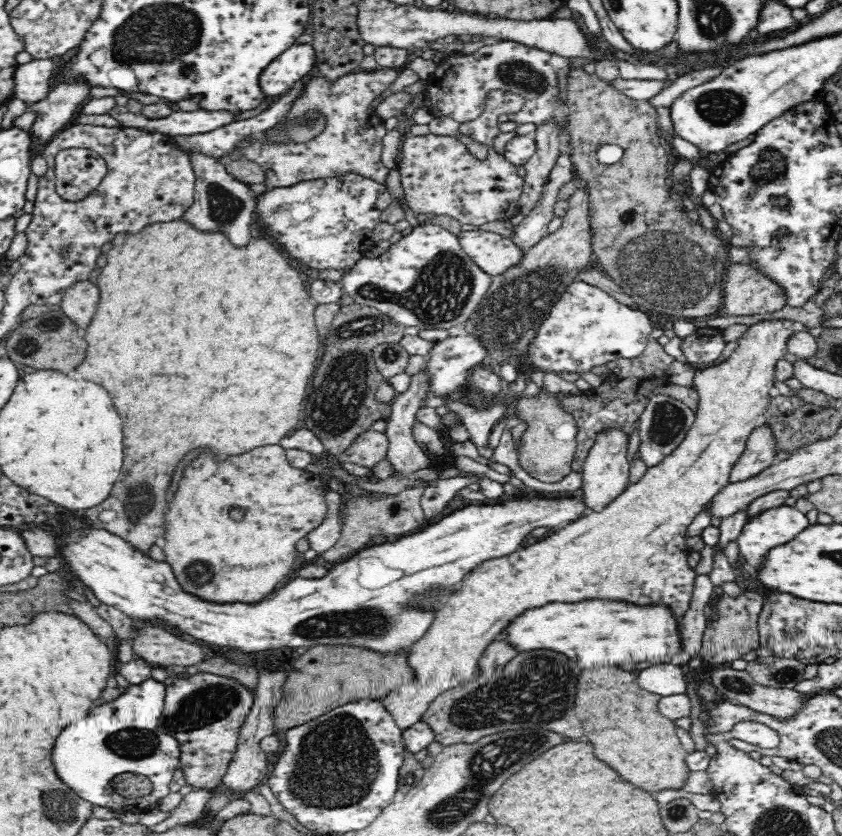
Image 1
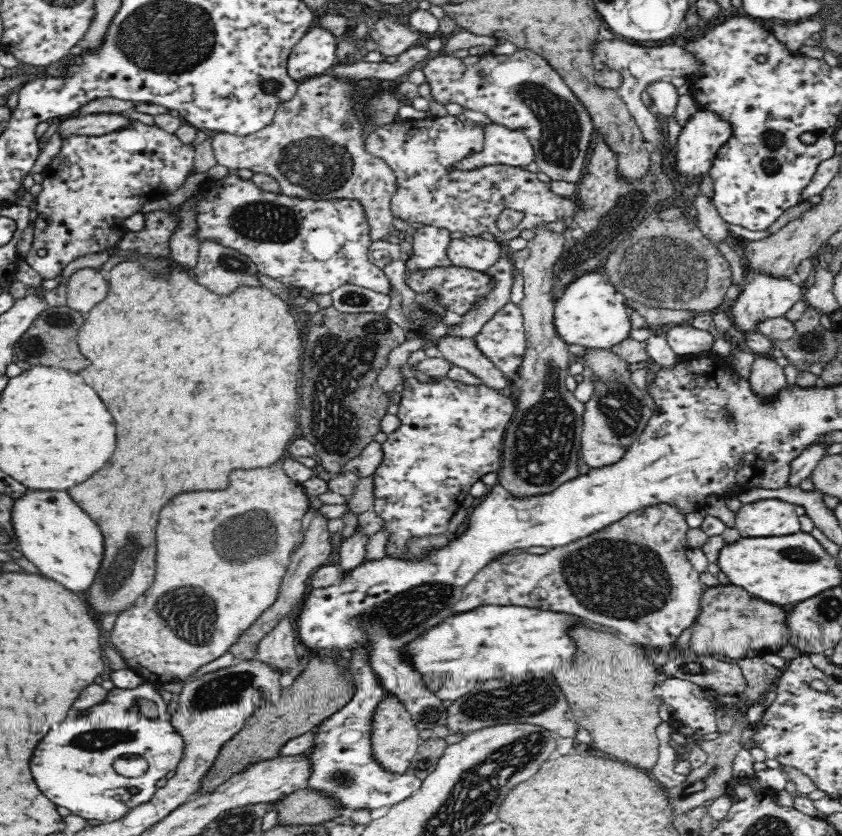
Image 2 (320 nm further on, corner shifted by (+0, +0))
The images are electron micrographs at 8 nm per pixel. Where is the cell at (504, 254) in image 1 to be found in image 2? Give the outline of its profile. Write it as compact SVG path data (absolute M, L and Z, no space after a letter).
M479 236L452 239L446 250L448 263L467 269L486 272L501 257L502 243Z

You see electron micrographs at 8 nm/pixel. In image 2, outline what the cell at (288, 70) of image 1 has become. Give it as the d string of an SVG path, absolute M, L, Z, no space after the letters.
M314 20L289 55L287 68L290 77L299 81L325 75L337 62L338 38L329 28L320 26L319 21Z

